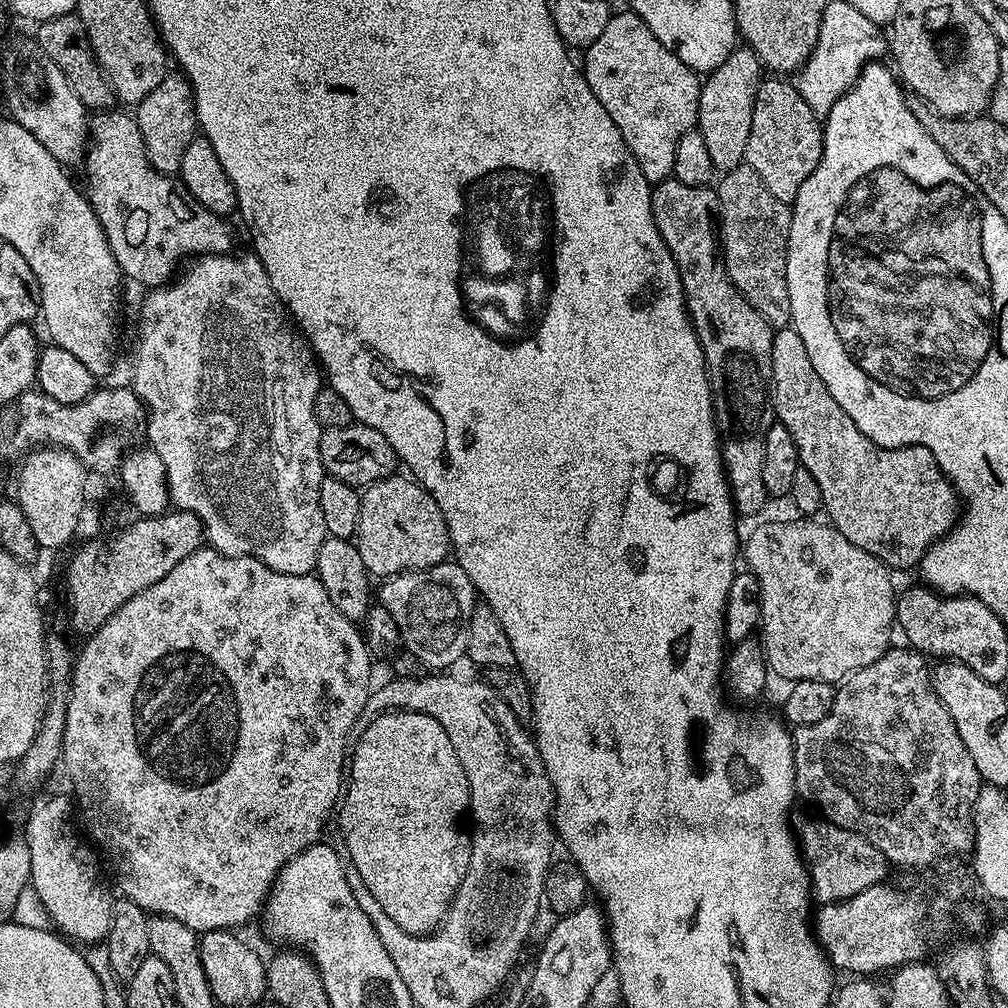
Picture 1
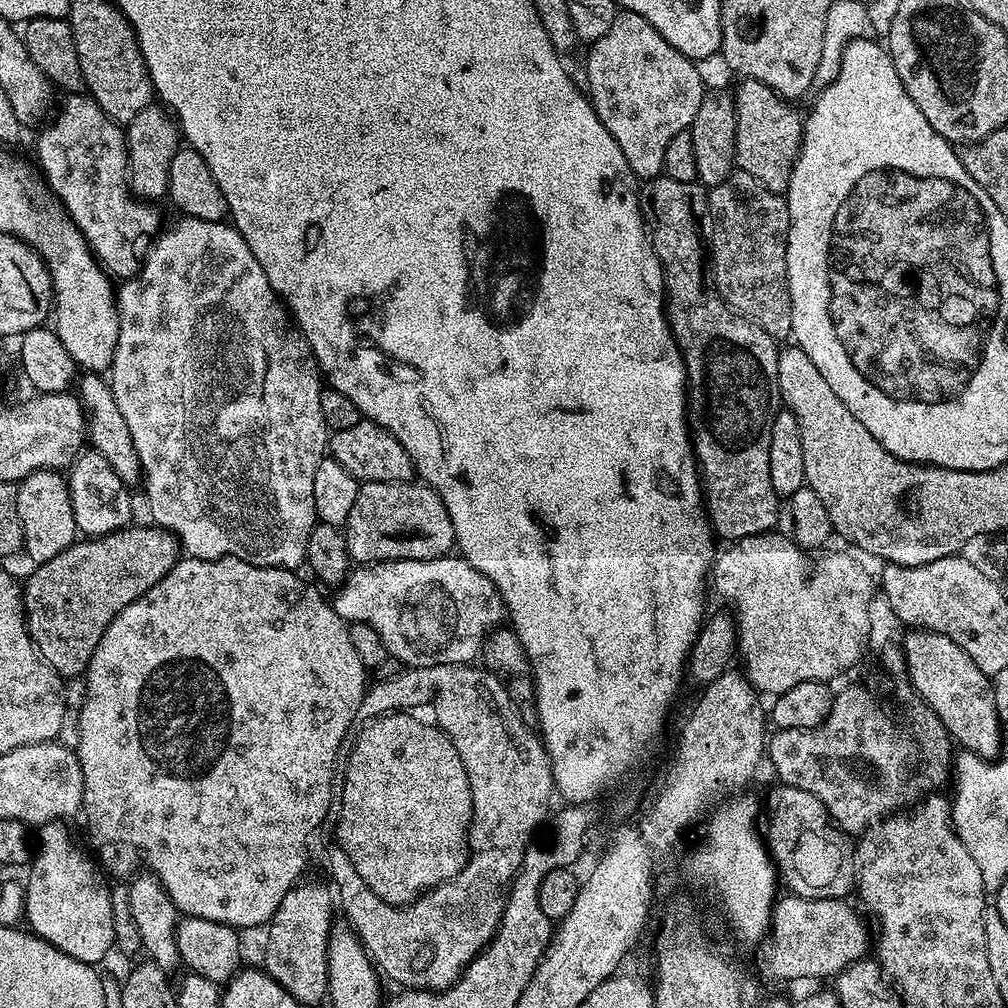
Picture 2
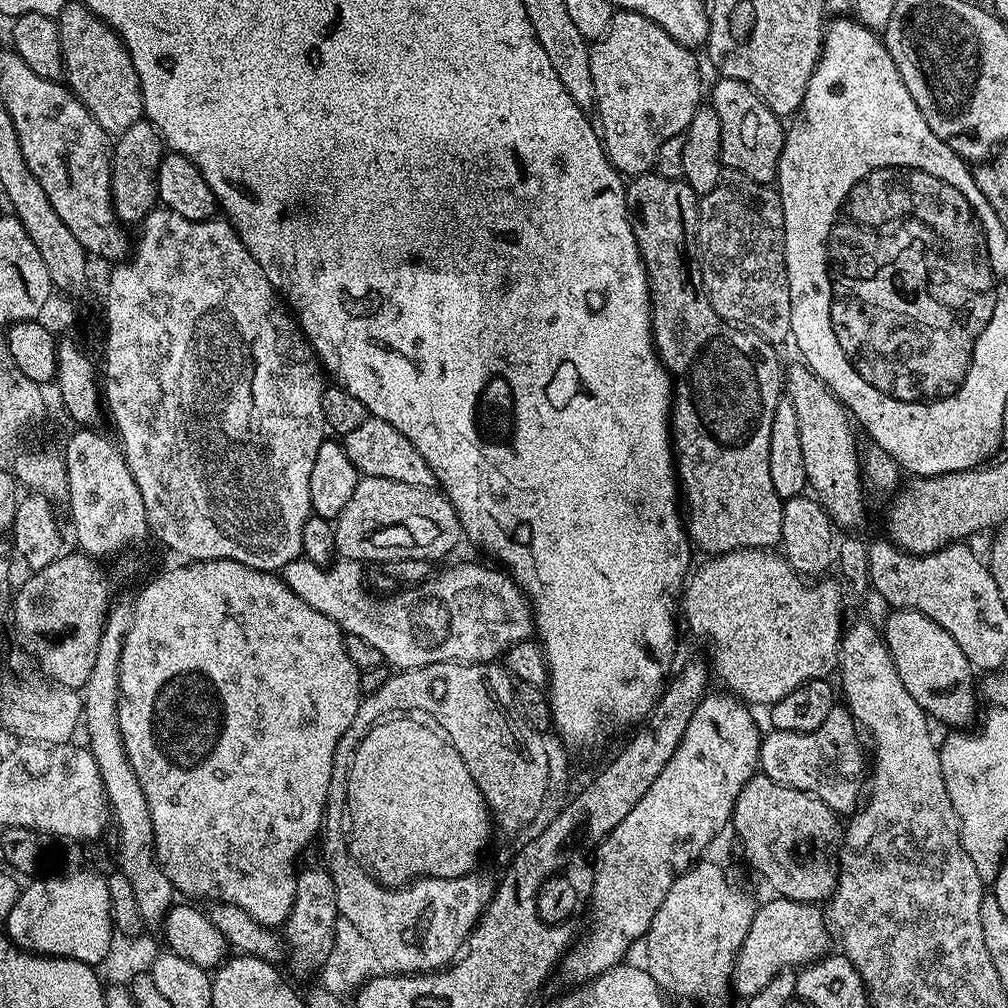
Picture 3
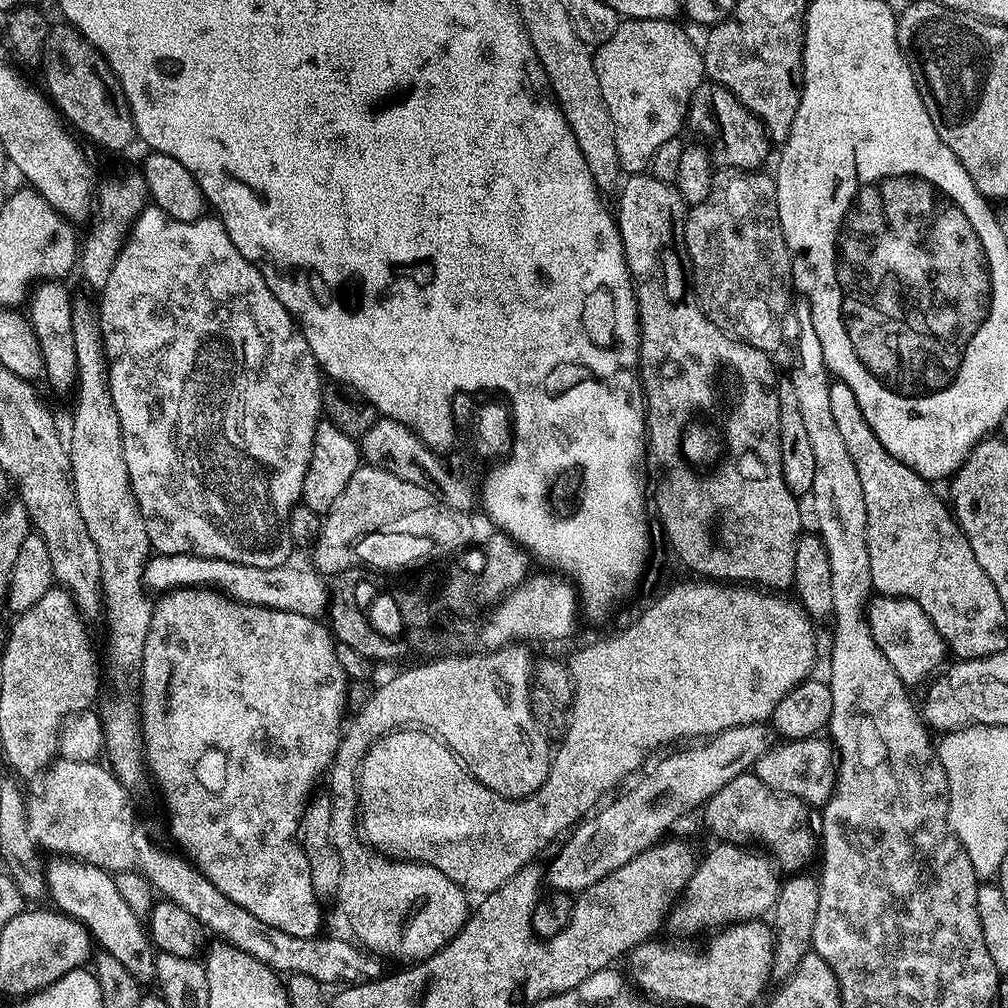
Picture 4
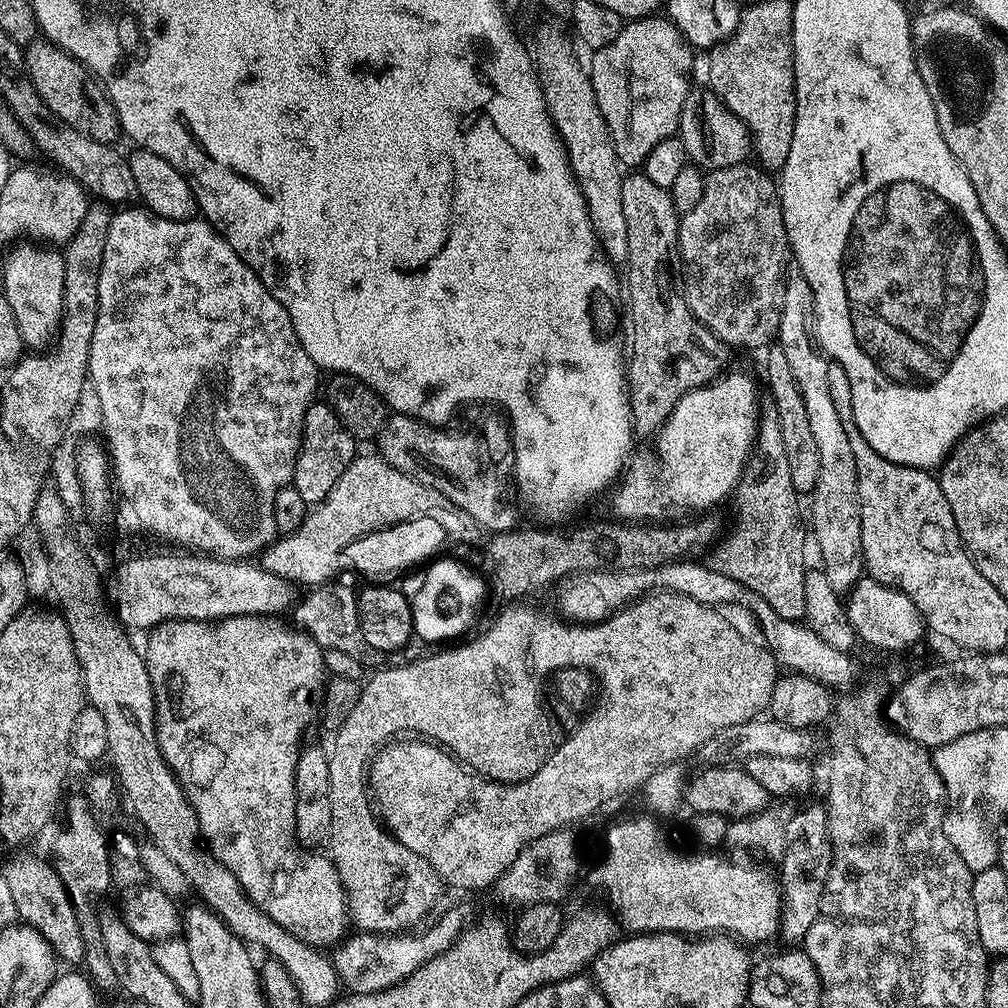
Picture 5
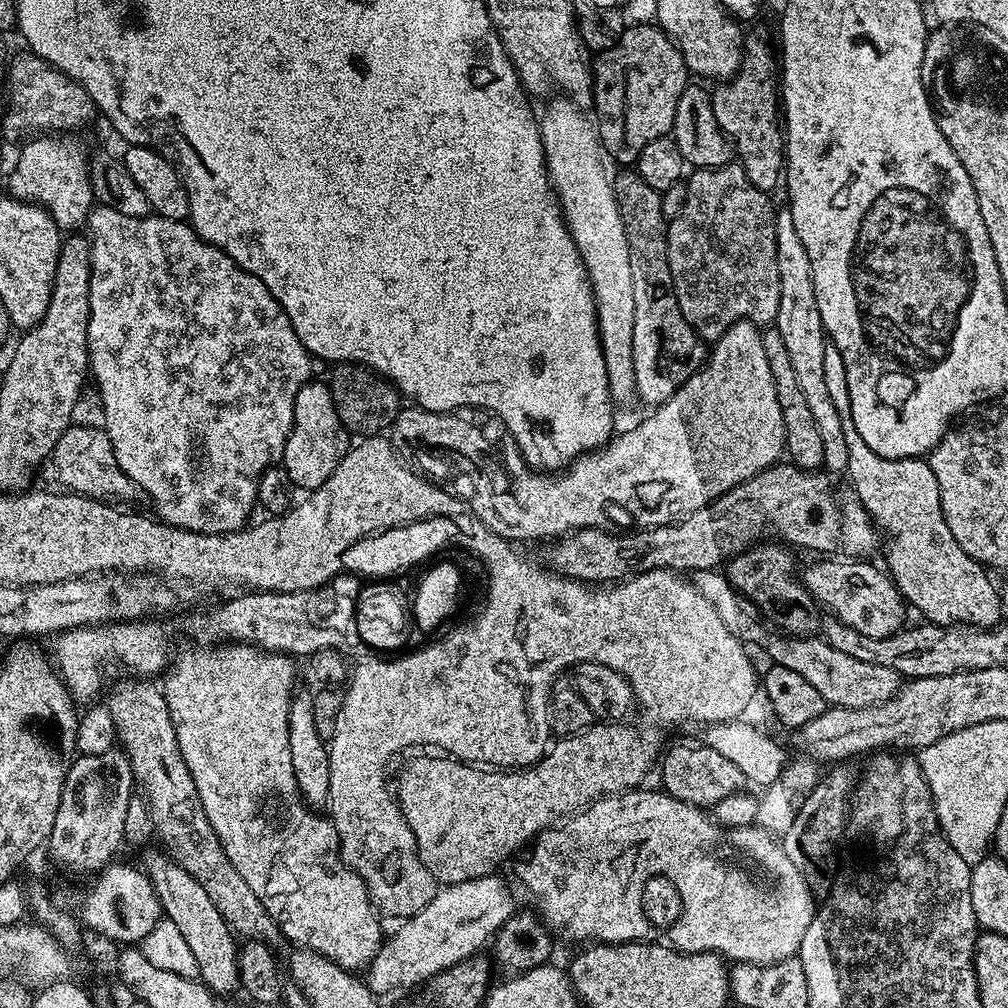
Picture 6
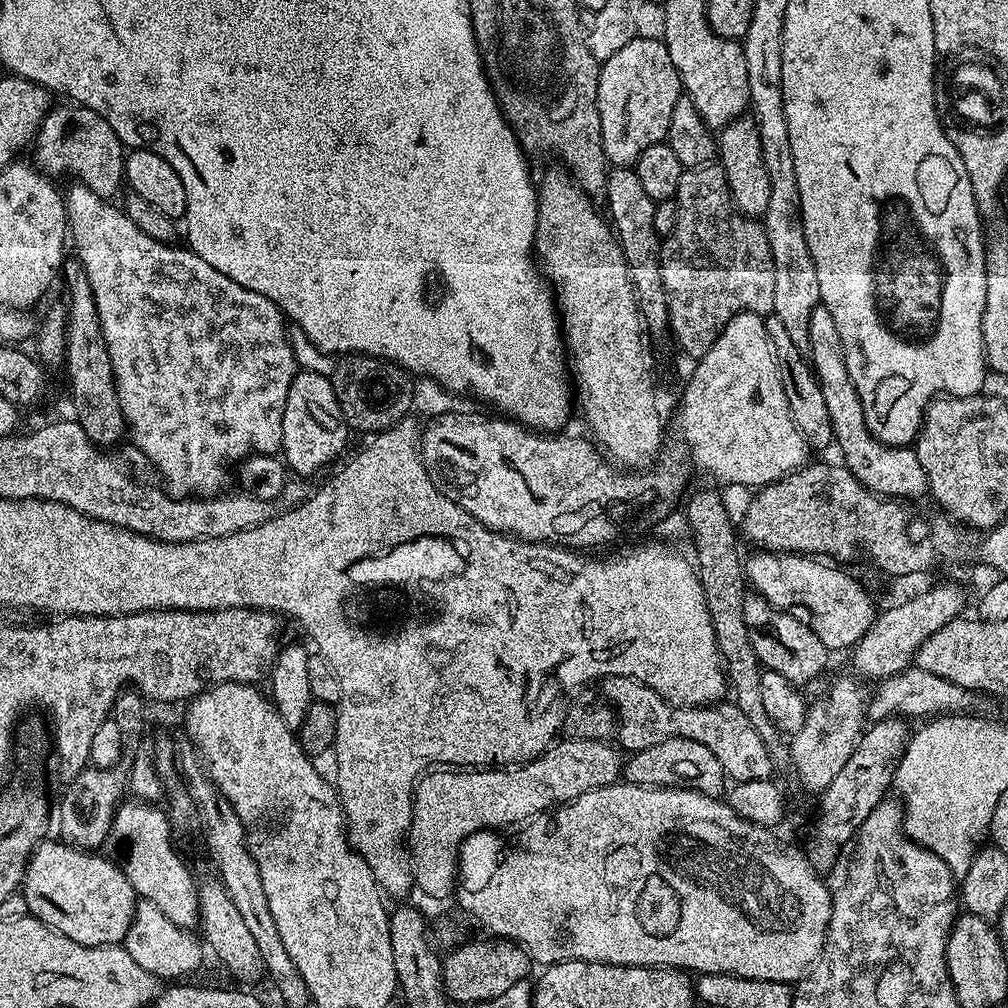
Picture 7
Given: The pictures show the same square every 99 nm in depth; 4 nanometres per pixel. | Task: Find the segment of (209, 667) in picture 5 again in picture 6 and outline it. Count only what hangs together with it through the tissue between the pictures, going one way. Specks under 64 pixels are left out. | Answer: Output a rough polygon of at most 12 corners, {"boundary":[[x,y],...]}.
{"boundary":[[192,646],[162,691],[202,810],[285,941],[380,949],[364,879],[308,836],[296,664]]}

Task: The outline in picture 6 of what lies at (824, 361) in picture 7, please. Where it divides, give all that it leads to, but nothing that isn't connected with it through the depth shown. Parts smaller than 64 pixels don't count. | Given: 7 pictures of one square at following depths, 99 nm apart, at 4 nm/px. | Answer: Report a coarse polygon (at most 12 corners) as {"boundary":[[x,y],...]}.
{"boundary":[[826,346],[851,491],[930,624],[994,628],[1000,594],[950,534],[927,459],[882,458]]}

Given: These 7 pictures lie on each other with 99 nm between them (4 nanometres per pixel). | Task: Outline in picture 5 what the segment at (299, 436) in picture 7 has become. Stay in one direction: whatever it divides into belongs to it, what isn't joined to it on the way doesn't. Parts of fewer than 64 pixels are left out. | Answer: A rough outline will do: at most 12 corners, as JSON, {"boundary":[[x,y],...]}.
{"boundary":[[327,402],[306,410],[291,487],[322,503],[358,455]]}

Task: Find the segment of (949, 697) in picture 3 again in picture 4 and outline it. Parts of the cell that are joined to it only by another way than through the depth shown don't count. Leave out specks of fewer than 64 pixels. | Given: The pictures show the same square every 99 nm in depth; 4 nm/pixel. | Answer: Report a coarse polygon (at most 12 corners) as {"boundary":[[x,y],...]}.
{"boundary":[[877,595],[874,642],[906,686],[920,660],[945,655],[918,602]]}

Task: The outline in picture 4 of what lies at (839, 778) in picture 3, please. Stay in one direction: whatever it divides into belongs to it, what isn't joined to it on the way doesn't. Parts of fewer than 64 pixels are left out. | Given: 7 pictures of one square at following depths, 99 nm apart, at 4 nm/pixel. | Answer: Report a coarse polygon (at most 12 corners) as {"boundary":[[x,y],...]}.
{"boundary":[[827,739],[769,747],[754,775],[770,790],[823,806],[836,786]]}

